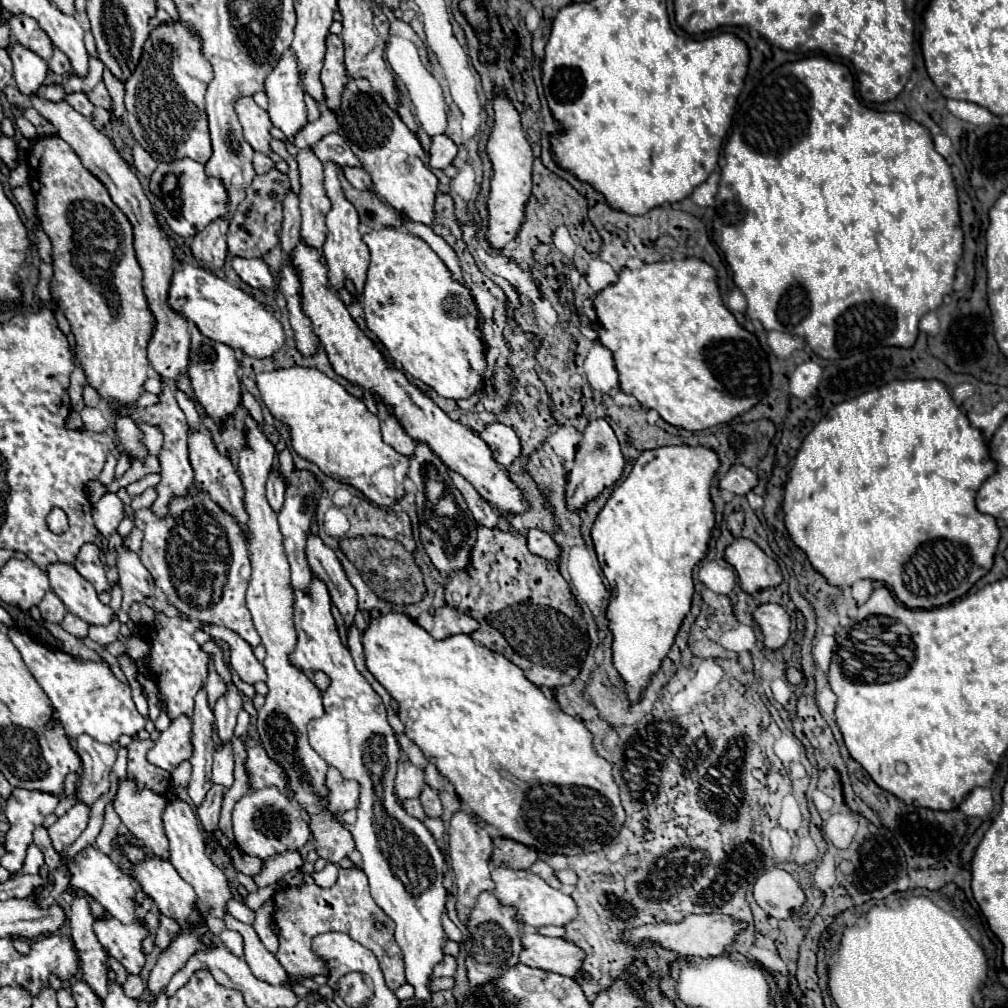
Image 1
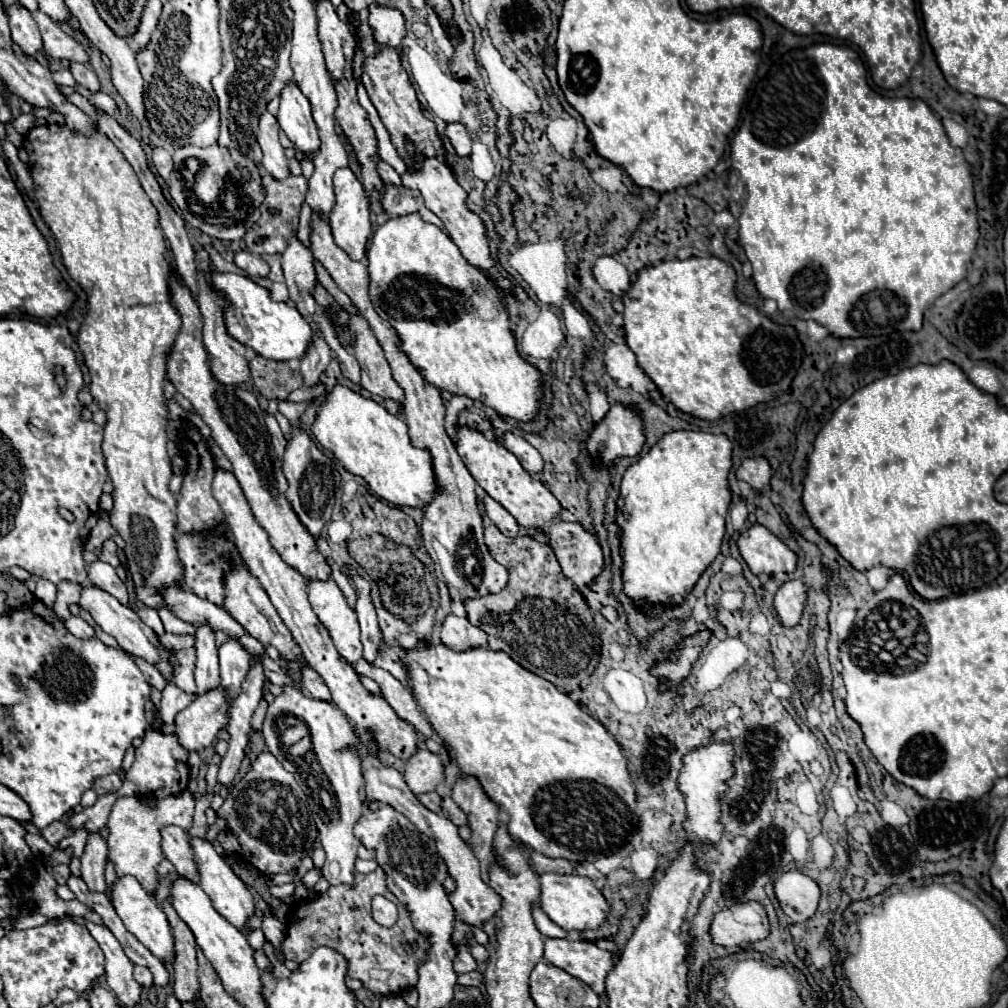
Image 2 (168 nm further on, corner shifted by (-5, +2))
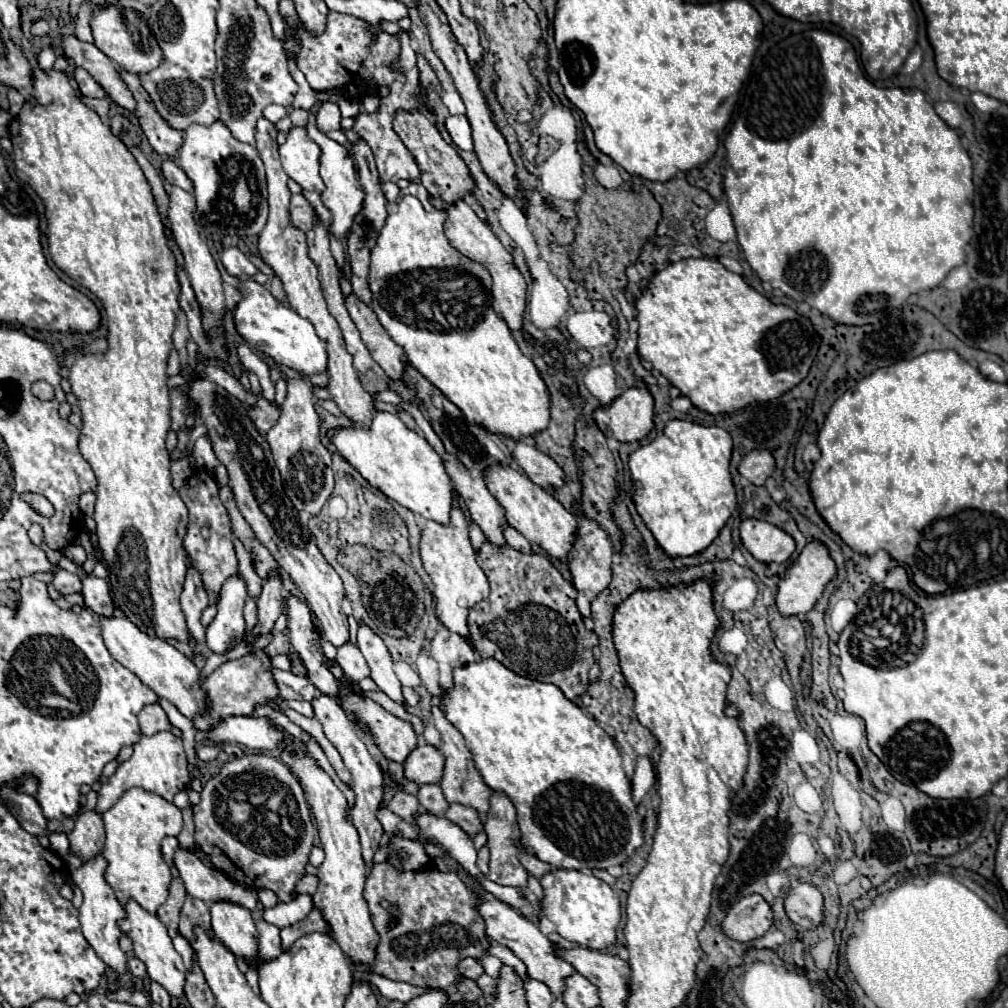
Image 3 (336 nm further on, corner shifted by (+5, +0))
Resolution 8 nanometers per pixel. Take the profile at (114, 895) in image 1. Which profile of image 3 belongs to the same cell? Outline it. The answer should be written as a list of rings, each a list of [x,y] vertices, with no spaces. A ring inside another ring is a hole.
[[[130,899],[126,905],[124,905],[124,917],[118,921],[122,933],[126,937],[132,939],[132,945],[134,945],[134,955],[146,965],[146,971],[150,975],[152,981],[158,981],[170,995],[174,997],[182,997],[184,995],[184,977],[186,977],[186,969],[182,965],[182,957],[176,953],[174,945],[172,945],[172,939],[168,937],[168,931],[166,927],[162,925],[162,921],[148,913],[146,909],[142,909],[134,899]]]

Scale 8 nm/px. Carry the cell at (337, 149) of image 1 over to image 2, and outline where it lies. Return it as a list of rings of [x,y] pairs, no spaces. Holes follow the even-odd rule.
[[[380,161],[380,165],[378,165],[378,173],[380,173],[380,177],[382,177],[382,181],[384,181],[386,185],[396,185],[396,187],[402,185],[400,175],[398,175],[398,173],[388,165],[388,163]]]

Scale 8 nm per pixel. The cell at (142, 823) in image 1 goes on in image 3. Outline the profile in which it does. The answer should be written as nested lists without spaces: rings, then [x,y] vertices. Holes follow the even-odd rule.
[[[176,847],[174,865],[180,873],[180,879],[184,881],[188,895],[202,899],[206,903],[226,899],[226,901],[240,903],[248,909],[256,907],[258,901],[256,889],[246,887],[244,883],[238,883],[216,869],[206,867],[192,851],[184,847]]]

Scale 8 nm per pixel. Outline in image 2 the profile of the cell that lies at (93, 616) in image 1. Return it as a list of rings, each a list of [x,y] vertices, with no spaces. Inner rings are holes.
[[[84,587],[82,589],[82,597],[80,597],[80,607],[88,609],[90,615],[94,617],[94,621],[108,633],[116,639],[116,643],[128,653],[128,655],[134,655],[134,657],[142,657],[146,659],[150,665],[154,665],[162,675],[164,679],[170,683],[172,677],[174,677],[174,661],[172,661],[172,655],[176,651],[164,647],[160,641],[158,641],[158,635],[146,625],[142,623],[142,619],[126,605],[122,605],[120,601],[116,601],[112,595],[108,595],[106,591],[102,589],[96,589],[96,587]]]

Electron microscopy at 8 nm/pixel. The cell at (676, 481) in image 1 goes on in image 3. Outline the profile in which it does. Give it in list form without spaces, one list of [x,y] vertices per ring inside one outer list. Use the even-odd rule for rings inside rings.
[[[678,419],[668,421],[662,435],[630,455],[628,467],[636,487],[636,513],[670,559],[704,551],[734,511],[736,491],[728,471],[730,455],[732,439],[724,429]]]

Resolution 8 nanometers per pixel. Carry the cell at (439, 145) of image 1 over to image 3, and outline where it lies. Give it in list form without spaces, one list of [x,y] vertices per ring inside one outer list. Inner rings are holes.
[[[464,115],[448,117],[446,119],[446,131],[452,137],[454,145],[462,151],[472,151],[472,137],[470,137],[470,123]]]

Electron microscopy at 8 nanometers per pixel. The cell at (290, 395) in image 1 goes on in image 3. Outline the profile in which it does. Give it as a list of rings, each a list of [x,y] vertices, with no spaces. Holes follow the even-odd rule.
[[[376,411],[368,429],[336,427],[328,429],[326,437],[336,451],[378,491],[388,499],[400,503],[412,513],[420,513],[424,519],[448,523],[452,503],[452,481],[444,471],[442,459],[434,453],[424,437],[408,429],[396,415]]]

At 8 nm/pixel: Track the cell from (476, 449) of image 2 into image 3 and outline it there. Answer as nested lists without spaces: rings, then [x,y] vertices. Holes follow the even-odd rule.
[[[490,467],[490,471],[482,471],[482,477],[486,479],[486,487],[494,491],[498,503],[502,503],[508,525],[520,531],[528,541],[538,543],[544,551],[548,551],[548,555],[566,563],[574,543],[574,531],[578,527],[576,515],[566,511],[550,493],[512,467]]]

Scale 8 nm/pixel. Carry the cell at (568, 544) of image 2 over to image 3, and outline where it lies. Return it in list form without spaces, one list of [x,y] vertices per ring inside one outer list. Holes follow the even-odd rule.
[[[582,519],[578,523],[578,529],[576,529],[576,539],[574,539],[574,545],[570,549],[570,555],[568,555],[568,569],[572,573],[572,585],[576,587],[578,591],[578,597],[576,597],[576,605],[580,609],[580,613],[584,617],[590,615],[590,603],[594,597],[600,595],[600,591],[604,591],[610,583],[610,565],[612,565],[612,555],[614,555],[614,549],[610,545],[610,539],[608,539],[608,533],[604,529],[598,527],[596,521],[592,519]]]

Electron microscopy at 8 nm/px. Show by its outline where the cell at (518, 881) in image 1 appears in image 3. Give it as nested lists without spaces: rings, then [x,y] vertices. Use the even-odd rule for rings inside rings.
[[[552,869],[542,879],[542,911],[540,915],[556,925],[558,935],[588,949],[606,949],[616,941],[616,927],[620,923],[620,901],[610,885],[596,879],[592,873]]]

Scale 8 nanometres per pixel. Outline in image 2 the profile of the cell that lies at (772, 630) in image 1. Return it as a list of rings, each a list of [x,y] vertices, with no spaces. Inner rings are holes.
[[[804,579],[786,581],[778,589],[778,593],[774,597],[774,607],[778,611],[780,621],[786,627],[792,627],[792,625],[796,625],[800,621],[806,597],[808,597],[808,585],[804,583]]]

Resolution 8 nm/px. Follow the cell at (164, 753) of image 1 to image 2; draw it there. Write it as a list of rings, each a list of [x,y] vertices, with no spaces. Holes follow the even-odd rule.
[[[222,685],[198,695],[186,709],[182,709],[176,715],[176,735],[184,749],[202,753],[210,747],[218,733],[228,727],[228,709],[230,701]]]

